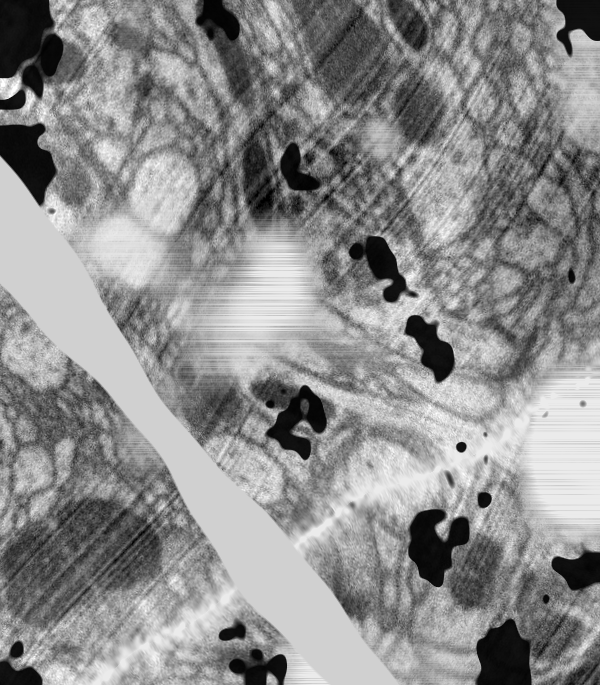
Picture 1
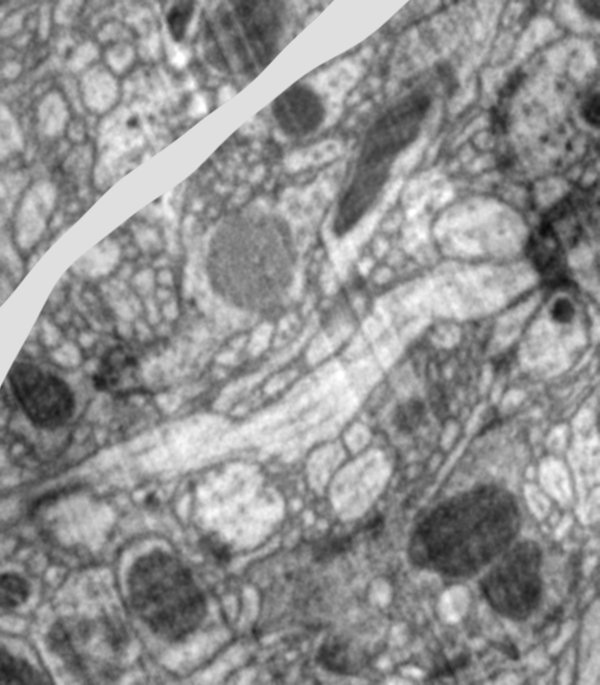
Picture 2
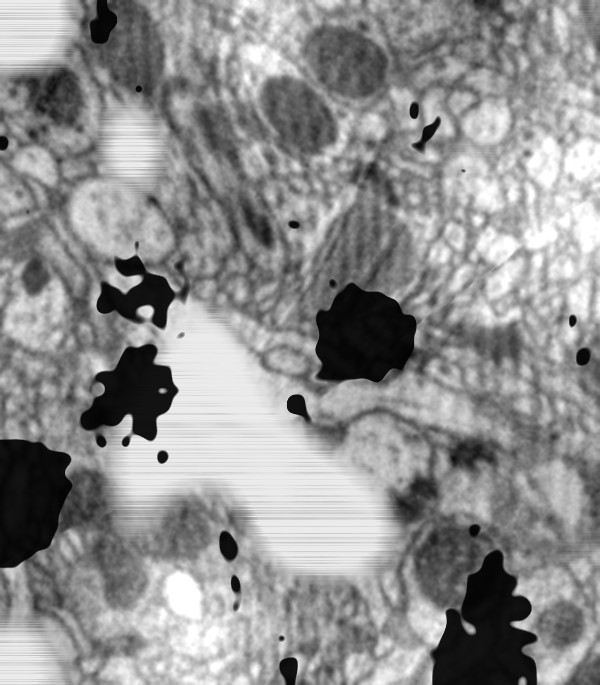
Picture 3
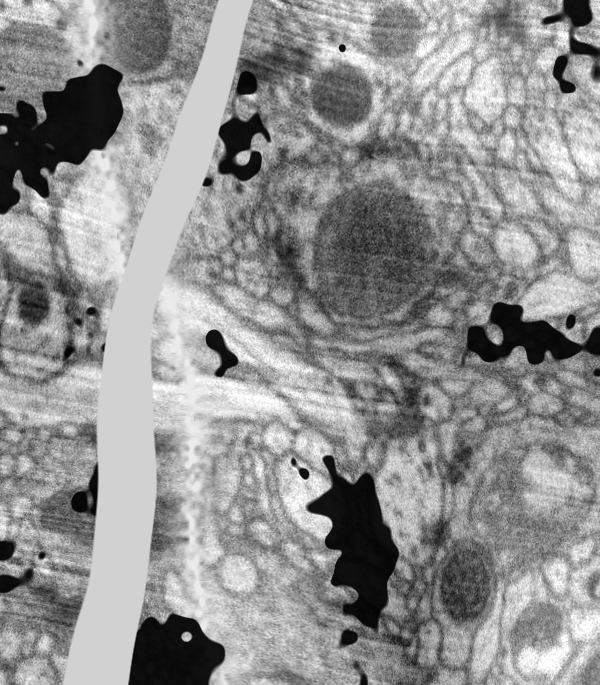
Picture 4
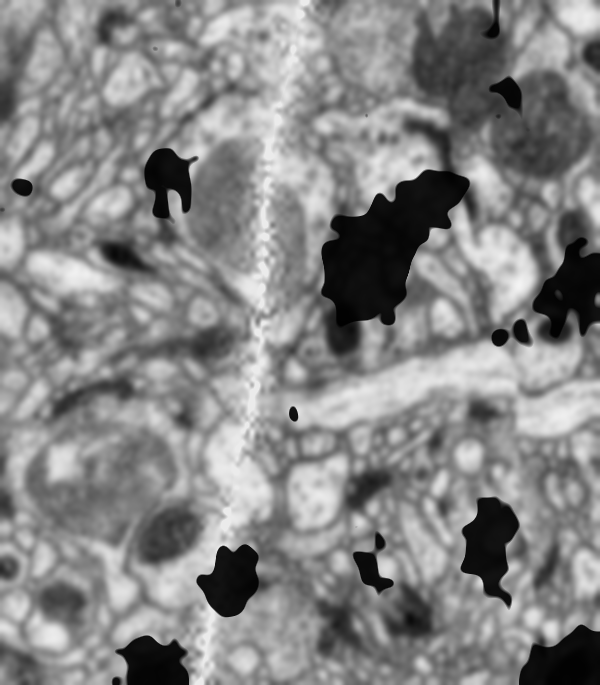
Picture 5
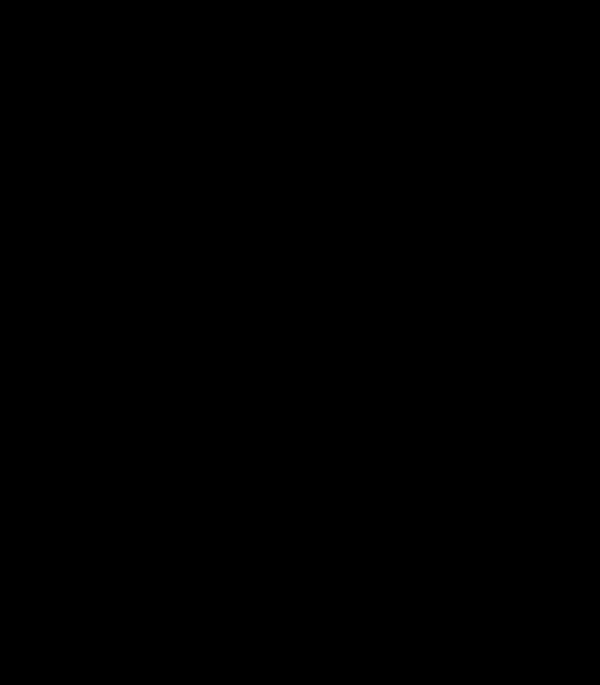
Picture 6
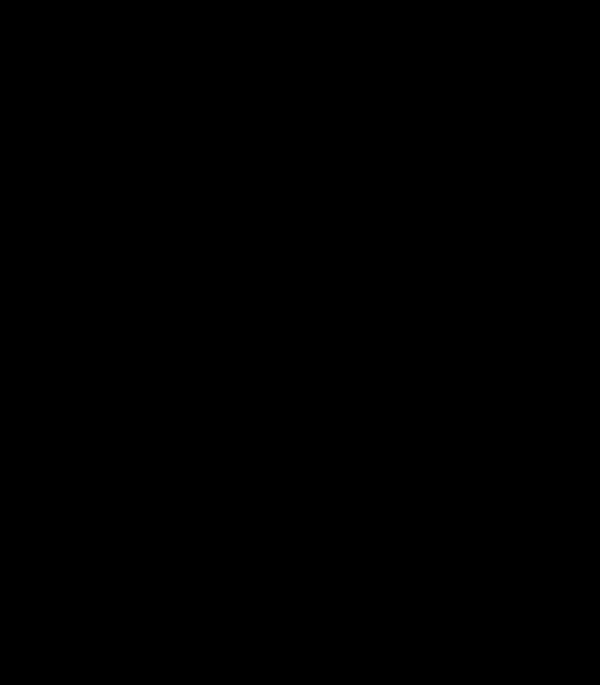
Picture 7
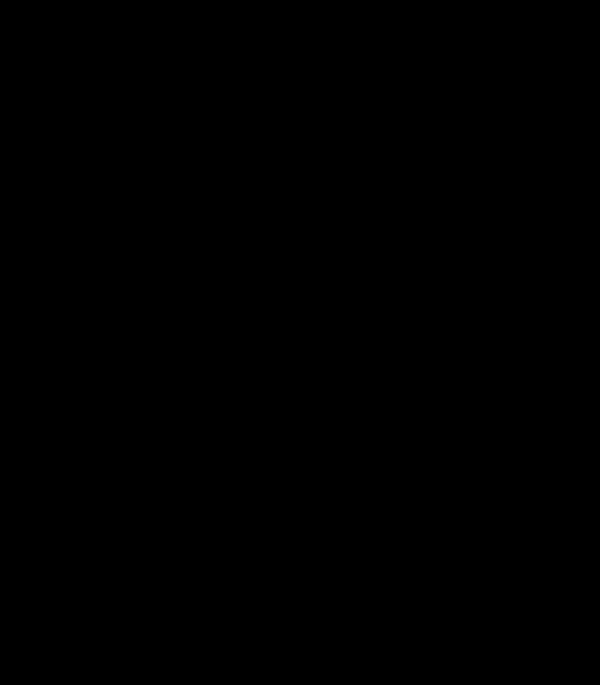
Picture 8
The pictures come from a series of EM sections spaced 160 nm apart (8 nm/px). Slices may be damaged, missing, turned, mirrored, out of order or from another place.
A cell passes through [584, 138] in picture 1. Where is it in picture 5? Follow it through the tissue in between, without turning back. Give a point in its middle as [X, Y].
[26, 133]

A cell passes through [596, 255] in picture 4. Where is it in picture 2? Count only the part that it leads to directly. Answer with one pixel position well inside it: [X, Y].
[38, 204]

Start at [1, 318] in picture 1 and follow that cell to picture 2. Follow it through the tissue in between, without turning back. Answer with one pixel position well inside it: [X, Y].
[598, 326]

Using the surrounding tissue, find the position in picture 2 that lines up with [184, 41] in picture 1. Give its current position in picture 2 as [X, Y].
[462, 101]

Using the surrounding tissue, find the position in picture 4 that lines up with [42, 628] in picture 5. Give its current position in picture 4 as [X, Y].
[554, 655]

